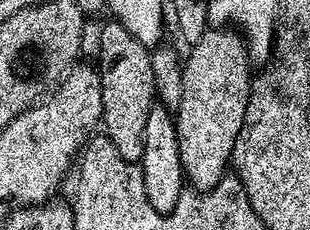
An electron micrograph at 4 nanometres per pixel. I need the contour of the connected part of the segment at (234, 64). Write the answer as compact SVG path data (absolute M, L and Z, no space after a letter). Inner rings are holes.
M208 28L204 32L204 36L200 36L200 40L196 40L194 46L189 47L188 53L182 62L183 74L183 100L180 102L180 108L176 112L176 132L178 133L178 143L180 144L180 164L182 165L182 173L185 181L189 183L193 189L201 192L211 190L220 182L222 178L227 177L228 163L234 157L234 145L236 144L236 136L240 132L240 128L244 124L244 112L248 104L248 96L250 95L250 79L252 77L252 63L246 56L246 47L242 41L241 34L234 28Z

